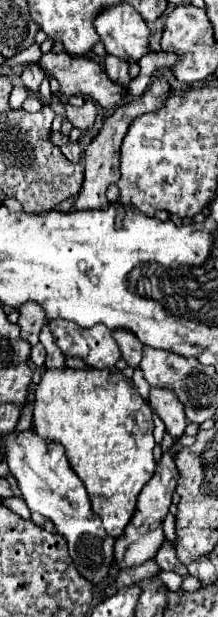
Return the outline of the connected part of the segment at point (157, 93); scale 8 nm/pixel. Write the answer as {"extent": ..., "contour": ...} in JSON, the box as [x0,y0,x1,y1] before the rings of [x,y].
{"extent":[74,78,170,210],"contour":[[[162,78],[154,80],[150,84],[150,90],[146,90],[146,94],[142,94],[138,100],[132,100],[132,102],[116,108],[114,114],[104,120],[100,134],[84,150],[84,184],[82,184],[82,192],[74,206],[76,210],[102,210],[102,208],[110,206],[110,202],[106,200],[106,188],[120,178],[120,144],[128,132],[130,122],[134,118],[142,116],[144,112],[152,112],[152,110],[160,108],[168,96],[170,96],[170,92],[168,92],[166,80],[162,80]]]}

